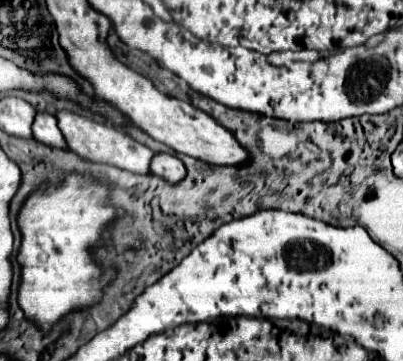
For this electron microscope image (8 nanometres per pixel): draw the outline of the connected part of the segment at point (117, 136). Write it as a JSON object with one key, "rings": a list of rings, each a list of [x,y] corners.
{"rings":[[[59,111],[57,113],[57,121],[59,121],[59,129],[67,141],[67,147],[77,153],[81,159],[93,161],[93,163],[105,163],[105,165],[113,165],[117,169],[129,171],[129,173],[137,173],[137,175],[147,175],[151,173],[151,159],[153,159],[153,151],[141,143],[137,143],[133,137],[129,137],[127,133],[105,125],[105,123],[97,123],[93,119],[85,119],[77,113],[71,111]]]}

